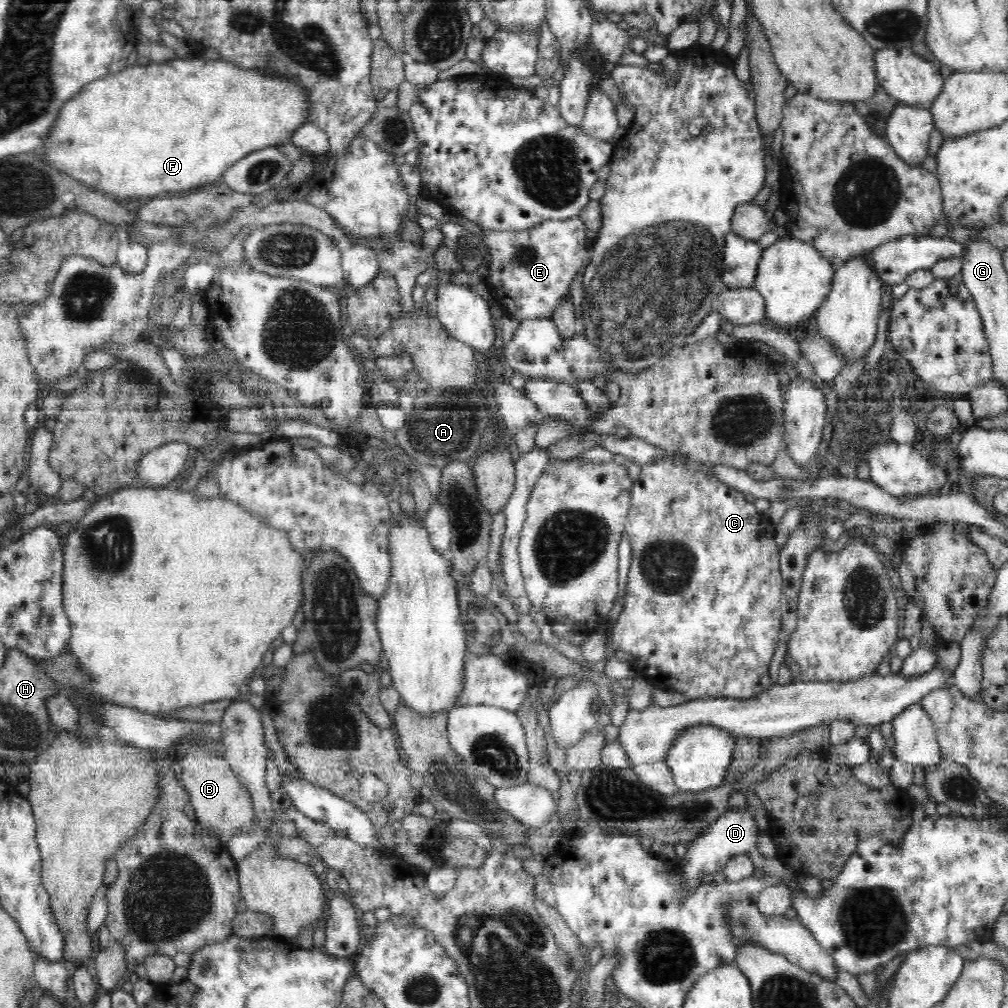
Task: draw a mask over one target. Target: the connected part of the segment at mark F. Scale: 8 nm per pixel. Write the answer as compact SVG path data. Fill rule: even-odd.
M171 60L168 62L155 63L149 65L134 64L124 70L89 82L84 89L76 93L68 102L62 105L61 112L57 116L53 128L50 129L49 136L46 137L45 144L38 148L38 153L45 162L58 170L65 172L68 176L83 182L92 190L99 190L102 194L114 198L123 198L131 203L132 206L145 201L153 196L166 192L176 192L176 190L195 190L201 185L215 184L219 182L221 174L244 158L247 154L255 150L265 149L267 146L284 143L290 138L297 128L307 123L308 109L311 104L307 101L307 92L304 86L296 86L296 82L288 82L284 78L272 78L260 74L256 70L240 70L234 64L226 64L224 60L220 62L204 62L204 60Z

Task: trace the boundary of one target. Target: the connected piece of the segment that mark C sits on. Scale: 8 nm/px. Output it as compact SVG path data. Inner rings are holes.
M672 454L668 458L655 459L654 462L648 462L641 466L641 473L638 480L634 481L631 490L631 502L629 508L629 514L627 521L625 522L625 534L627 534L626 540L631 546L632 555L632 568L630 568L630 574L628 574L628 588L625 590L625 596L623 598L624 605L615 625L611 630L611 642L614 644L615 648L622 650L624 652L630 652L632 659L631 665L635 672L638 674L643 674L645 679L654 686L656 689L666 689L673 690L674 692L679 692L683 694L688 700L694 698L735 698L735 699L749 699L752 697L757 697L760 693L764 693L765 690L770 688L770 675L768 670L770 670L770 660L774 656L774 650L778 646L779 634L781 631L781 612L780 612L780 599L782 596L782 585L783 578L781 575L780 565L779 565L779 549L775 541L775 534L766 534L766 530L770 528L764 528L762 524L762 516L756 512L754 508L754 502L746 501L743 492L736 490L732 486L728 486L726 483L721 482L717 475L712 473L712 467L706 465L705 463L697 462L696 459L687 459L685 456L680 456L679 454Z

